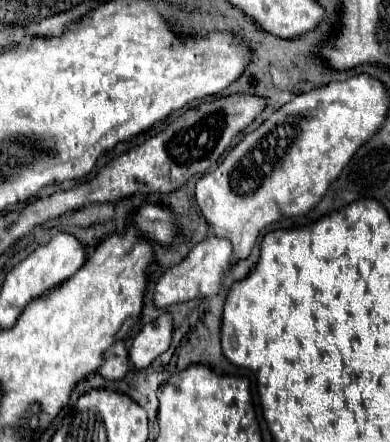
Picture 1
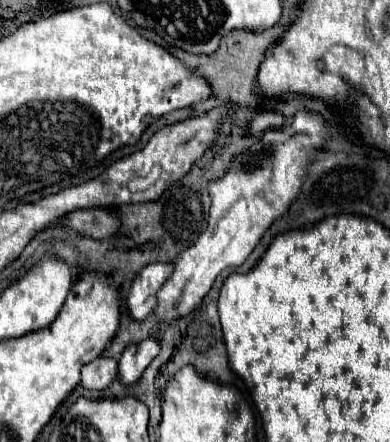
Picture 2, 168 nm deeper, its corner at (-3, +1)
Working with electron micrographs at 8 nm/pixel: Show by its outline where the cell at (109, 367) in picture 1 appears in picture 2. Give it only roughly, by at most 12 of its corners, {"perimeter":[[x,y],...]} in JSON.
{"perimeter":[[97,357],[81,369],[81,385],[101,391],[117,377],[117,361]]}

